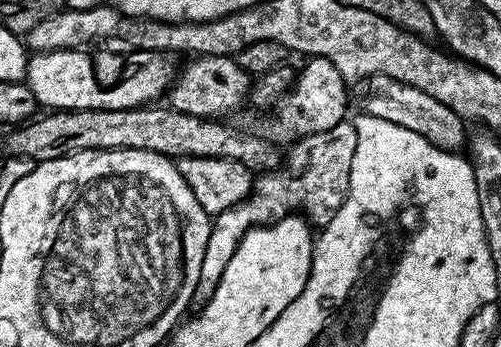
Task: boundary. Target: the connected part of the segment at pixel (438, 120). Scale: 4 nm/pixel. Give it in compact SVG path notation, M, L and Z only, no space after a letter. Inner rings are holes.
M377 74L368 79L369 91L361 98L360 109L371 116L379 116L379 120L391 120L391 124L399 124L403 128L411 128L411 132L419 132L431 144L441 150L461 152L467 146L467 123L460 118L447 104L435 100L435 96L427 96L419 88L411 84L403 84L391 76Z

